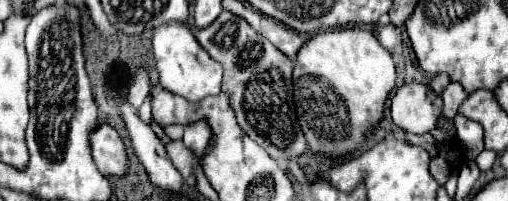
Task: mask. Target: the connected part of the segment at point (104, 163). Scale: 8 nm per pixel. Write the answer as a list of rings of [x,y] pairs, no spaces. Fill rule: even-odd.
[[[102,123],[90,135],[92,159],[104,177],[124,177],[128,175],[128,155],[124,141],[118,131],[108,123]]]

